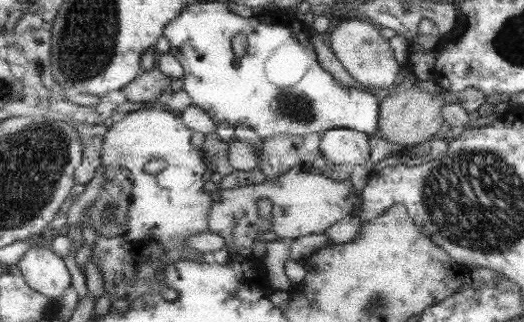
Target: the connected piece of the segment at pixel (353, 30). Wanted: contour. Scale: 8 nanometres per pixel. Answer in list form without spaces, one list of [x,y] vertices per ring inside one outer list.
[[[351,17],[336,25],[328,38],[330,50],[344,67],[344,70],[359,84],[366,89],[369,86],[374,88],[390,88],[390,84],[398,76],[396,60],[392,58],[392,50],[386,42],[386,38],[380,32],[368,24],[368,20]]]

